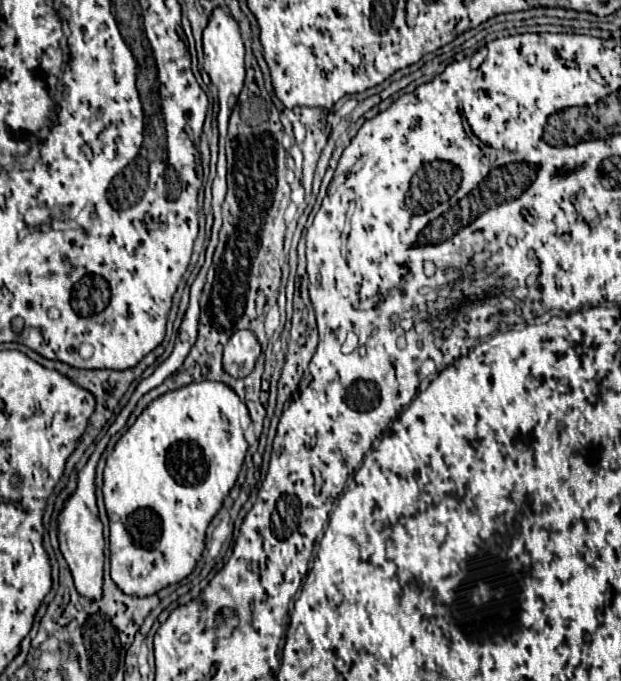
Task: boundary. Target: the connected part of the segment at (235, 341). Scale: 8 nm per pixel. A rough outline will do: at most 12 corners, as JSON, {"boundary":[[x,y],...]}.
{"boundary":[[236,331],[224,345],[222,367],[246,377],[260,355],[252,331]]}

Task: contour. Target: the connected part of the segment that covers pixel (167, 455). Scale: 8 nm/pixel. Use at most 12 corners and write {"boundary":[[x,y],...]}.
{"boundary":[[228,385],[160,395],[104,469],[110,575],[194,571],[242,469]]}

